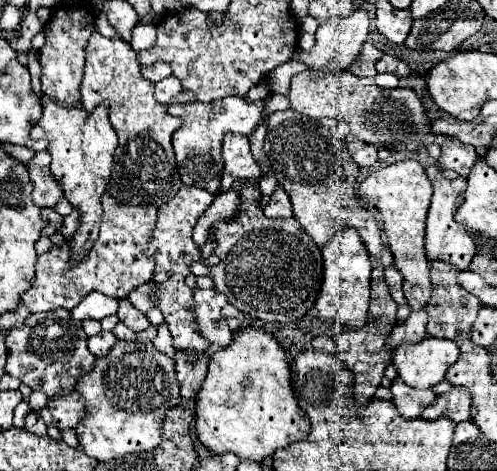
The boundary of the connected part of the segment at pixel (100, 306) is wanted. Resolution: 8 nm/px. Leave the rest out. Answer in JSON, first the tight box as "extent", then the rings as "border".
{"extent":[72,292,118,320],"border":[[[92,292],[78,306],[74,306],[72,316],[76,316],[76,320],[86,320],[86,318],[102,320],[104,316],[116,314],[116,310],[118,310],[118,300],[108,298],[100,292]]]}

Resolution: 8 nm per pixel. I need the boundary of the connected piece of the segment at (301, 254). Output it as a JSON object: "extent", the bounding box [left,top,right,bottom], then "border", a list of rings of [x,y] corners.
{"extent":[210,182,324,324],"border":[[[248,182],[242,188],[240,198],[242,198],[242,208],[238,216],[230,222],[214,224],[214,234],[218,244],[214,254],[220,256],[220,264],[210,268],[210,278],[216,282],[216,290],[226,294],[228,302],[234,304],[240,312],[258,318],[262,322],[280,322],[280,324],[296,322],[312,308],[322,286],[324,264],[322,264],[320,248],[302,230],[296,218],[270,220],[262,214],[262,208],[258,206],[258,182]]]}

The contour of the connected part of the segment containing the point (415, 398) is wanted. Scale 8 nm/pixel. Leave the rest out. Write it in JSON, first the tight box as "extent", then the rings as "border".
{"extent":[392,380,434,418],"border":[[[394,380],[392,382],[392,402],[396,406],[396,410],[400,412],[402,418],[418,418],[422,414],[422,410],[426,406],[430,406],[434,402],[434,392],[432,390],[414,390],[406,384],[402,384],[402,380]]]}

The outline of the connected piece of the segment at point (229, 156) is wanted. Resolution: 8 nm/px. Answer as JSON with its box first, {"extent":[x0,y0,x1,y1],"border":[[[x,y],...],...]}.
{"extent":[222,134,262,192],"border":[[[226,134],[222,144],[222,158],[224,158],[224,174],[222,174],[222,192],[226,192],[234,180],[248,178],[256,180],[262,176],[260,166],[250,154],[248,136],[242,134]]]}

